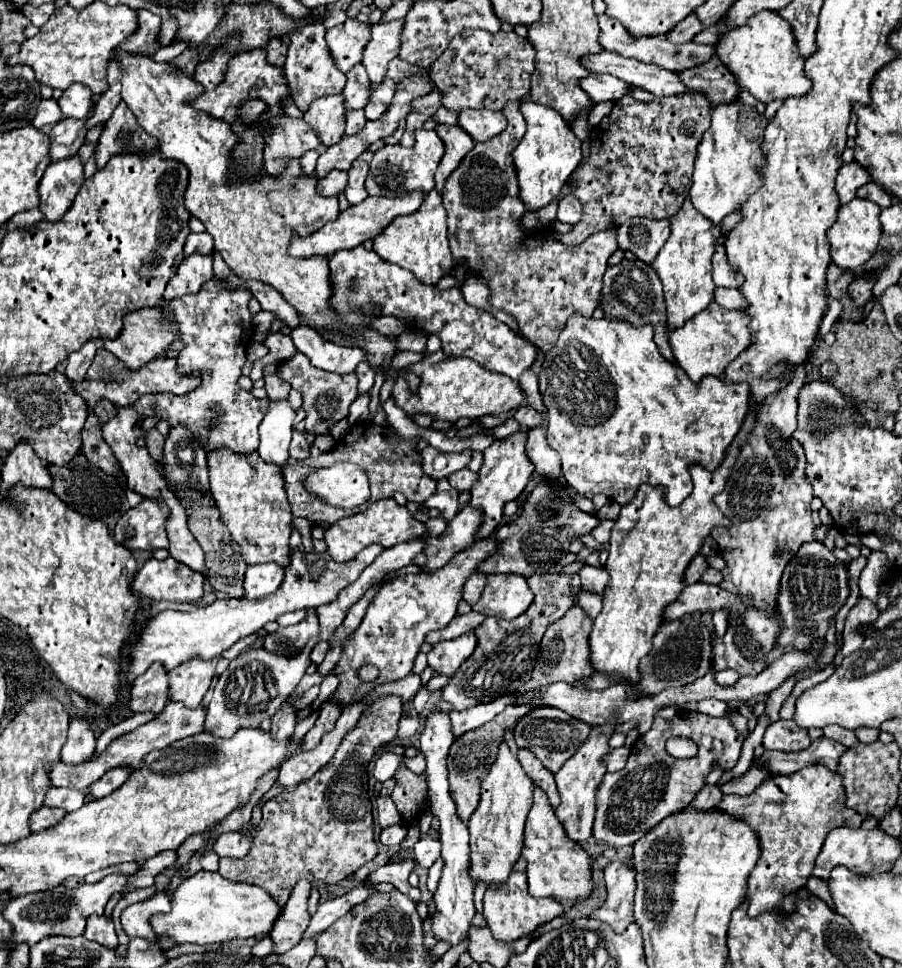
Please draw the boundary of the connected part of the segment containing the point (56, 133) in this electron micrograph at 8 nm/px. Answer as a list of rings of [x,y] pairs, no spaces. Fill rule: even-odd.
[[[60,119],[50,133],[50,157],[58,161],[62,157],[76,155],[86,139],[86,119]]]

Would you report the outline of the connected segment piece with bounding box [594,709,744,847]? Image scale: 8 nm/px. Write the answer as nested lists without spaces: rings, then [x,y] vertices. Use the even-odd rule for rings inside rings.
[[[678,709],[668,721],[654,719],[650,731],[634,743],[626,767],[604,775],[604,781],[596,793],[594,837],[610,847],[634,845],[664,817],[688,807],[694,795],[704,787],[704,779],[714,765],[730,771],[738,763],[742,741],[744,737],[730,725],[728,717],[716,719],[696,711]],[[670,737],[692,739],[698,745],[698,755],[692,759],[670,757],[664,747]]]

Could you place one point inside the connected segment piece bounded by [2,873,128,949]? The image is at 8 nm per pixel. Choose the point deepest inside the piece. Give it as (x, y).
(61, 911)

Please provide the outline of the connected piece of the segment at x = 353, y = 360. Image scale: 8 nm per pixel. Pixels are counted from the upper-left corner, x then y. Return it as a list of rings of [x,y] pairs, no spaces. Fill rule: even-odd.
[[[300,325],[290,333],[296,349],[304,353],[310,363],[322,371],[330,373],[352,373],[366,353],[358,347],[340,347],[332,345],[328,339],[318,335],[308,325]]]

